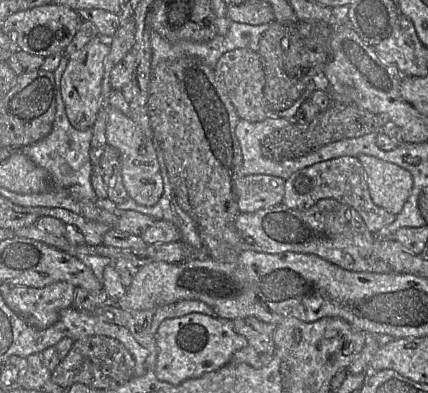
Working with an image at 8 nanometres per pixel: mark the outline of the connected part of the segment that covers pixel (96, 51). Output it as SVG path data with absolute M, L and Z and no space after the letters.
M95 37L68 60L60 87L68 120L76 130L85 131L95 123L102 91L104 64L109 52L108 39Z

